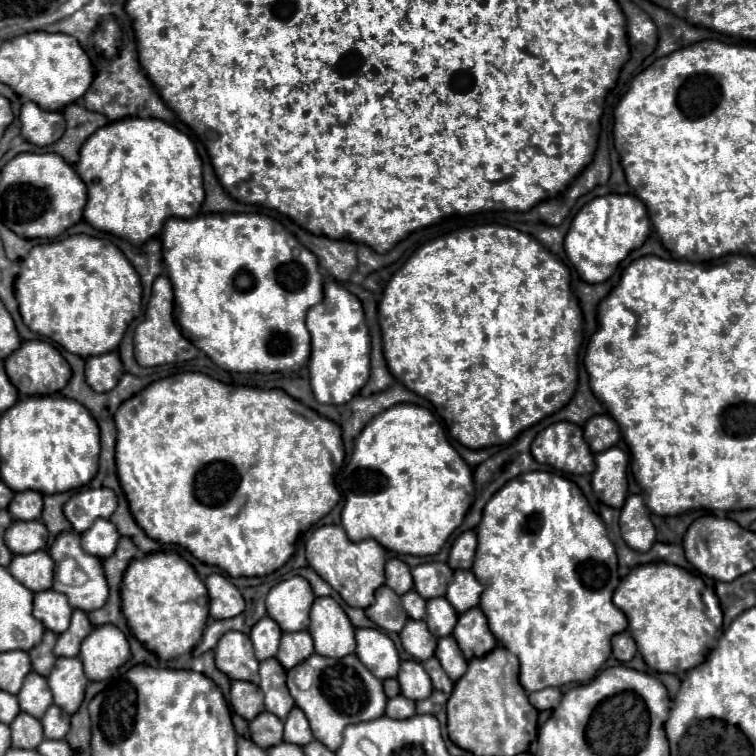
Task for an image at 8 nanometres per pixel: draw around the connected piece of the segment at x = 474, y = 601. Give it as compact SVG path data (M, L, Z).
M457 570L453 574L453 580L447 588L447 596L449 604L453 604L453 608L457 608L457 612L467 612L469 608L479 606L479 598L481 598L481 584L479 580L473 576L471 570Z

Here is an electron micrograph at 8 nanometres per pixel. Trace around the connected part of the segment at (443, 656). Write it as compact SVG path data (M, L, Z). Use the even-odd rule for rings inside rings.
M445 636L437 642L435 656L437 656L437 660L441 660L441 666L445 668L445 672L449 672L449 678L453 682L465 674L467 660L463 658L461 650L457 648L457 642L453 640L453 636Z

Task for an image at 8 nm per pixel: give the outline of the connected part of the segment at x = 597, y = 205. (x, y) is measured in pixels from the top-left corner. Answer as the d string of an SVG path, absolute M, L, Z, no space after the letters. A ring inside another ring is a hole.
M607 194L585 204L573 218L571 228L565 236L565 254L575 266L581 280L589 284L605 282L627 258L627 254L647 240L651 230L651 220L647 208L633 194Z

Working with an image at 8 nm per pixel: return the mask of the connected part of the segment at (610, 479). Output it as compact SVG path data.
M609 448L605 452L595 454L595 468L591 477L591 485L595 496L605 502L611 508L621 508L621 504L625 504L625 496L628 495L627 471L629 466L629 458L621 448Z

